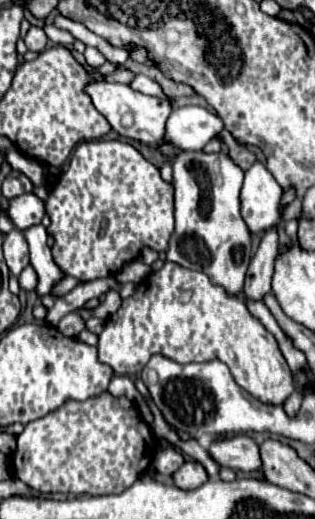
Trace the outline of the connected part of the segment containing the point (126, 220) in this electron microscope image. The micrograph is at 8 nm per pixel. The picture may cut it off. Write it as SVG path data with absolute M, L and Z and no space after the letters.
M85 141L85 143L79 143L71 161L69 161L69 167L67 171L61 175L61 179L51 187L49 191L49 199L47 199L47 215L51 217L51 225L47 227L49 235L55 237L55 243L51 247L53 251L53 257L57 261L57 265L71 277L77 277L81 281L93 281L93 279L99 279L99 277L111 277L115 275L123 263L127 261L133 261L143 247L151 247L155 251L165 251L167 249L167 241L173 233L173 205L171 205L171 199L173 197L173 185L167 185L163 179L161 179L161 173L155 165L151 165L133 145L129 143L123 143L123 141Z

